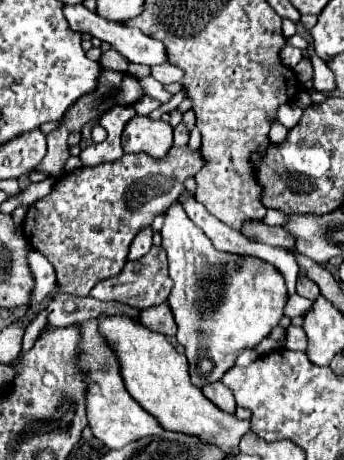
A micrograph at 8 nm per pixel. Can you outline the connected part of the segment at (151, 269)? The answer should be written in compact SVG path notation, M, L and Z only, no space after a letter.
M153 245L151 251L147 255L143 255L143 259L139 259L139 263L145 267L143 271L135 271L135 261L127 261L123 271L115 277L103 279L101 283L97 283L91 289L91 297L99 299L99 301L119 301L119 303L127 303L131 307L137 309L145 309L151 305L159 305L167 299L171 287L173 287L173 279L167 273L167 251L163 251L161 245Z

